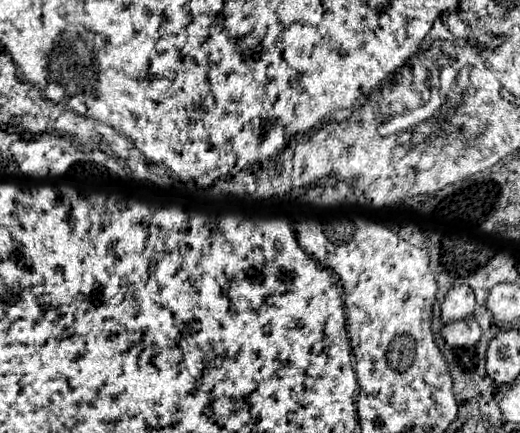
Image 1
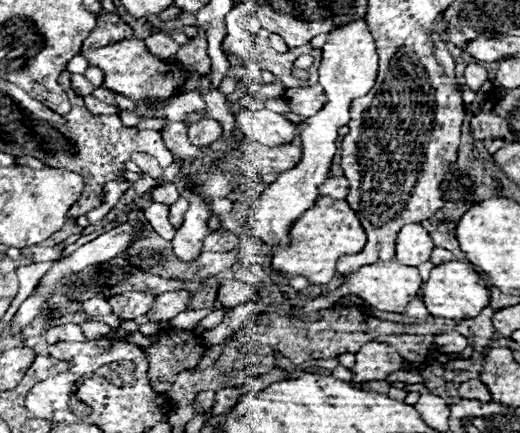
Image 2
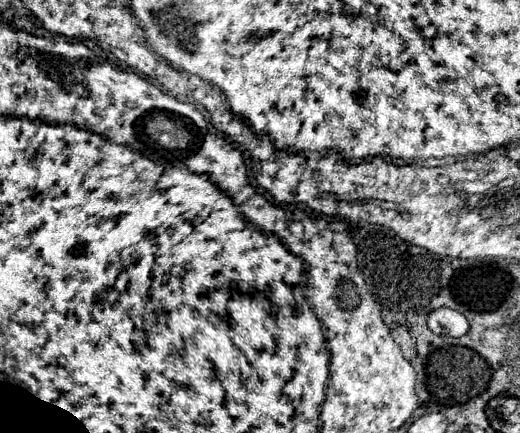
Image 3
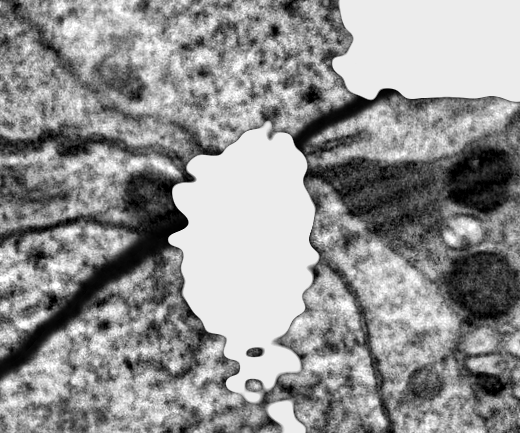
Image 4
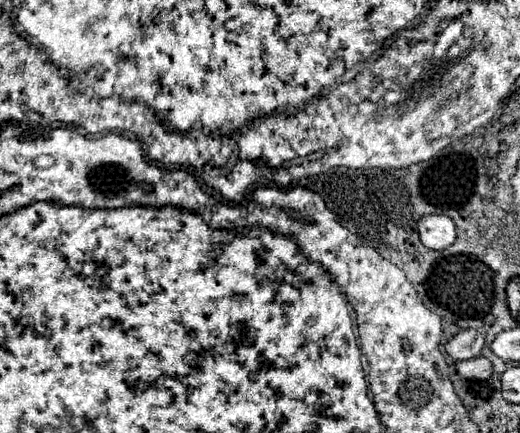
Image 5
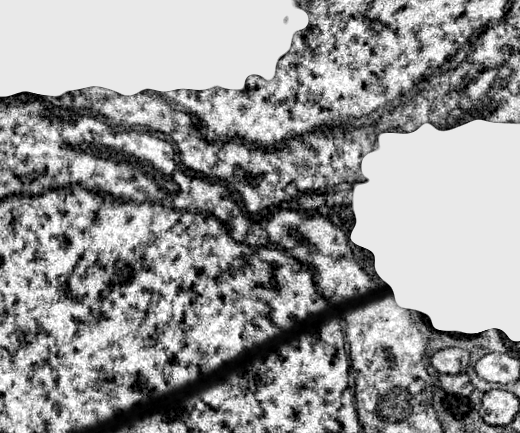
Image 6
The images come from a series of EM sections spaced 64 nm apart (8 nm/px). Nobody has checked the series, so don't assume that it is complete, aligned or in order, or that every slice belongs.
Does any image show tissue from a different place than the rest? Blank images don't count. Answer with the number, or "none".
2

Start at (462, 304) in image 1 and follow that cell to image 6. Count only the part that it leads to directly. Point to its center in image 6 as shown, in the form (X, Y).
(452, 361)

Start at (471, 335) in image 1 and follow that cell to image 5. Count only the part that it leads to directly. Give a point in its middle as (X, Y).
(480, 369)

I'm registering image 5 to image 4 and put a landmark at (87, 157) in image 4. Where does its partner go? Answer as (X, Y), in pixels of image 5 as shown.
(47, 144)

